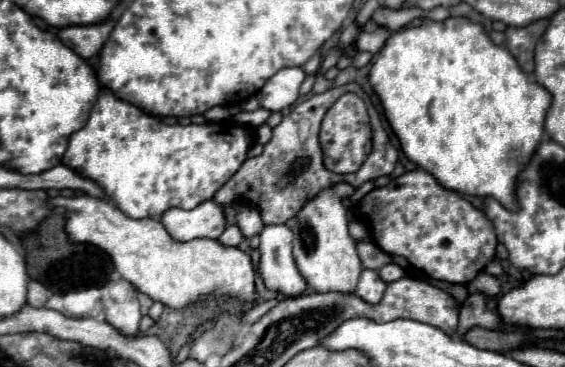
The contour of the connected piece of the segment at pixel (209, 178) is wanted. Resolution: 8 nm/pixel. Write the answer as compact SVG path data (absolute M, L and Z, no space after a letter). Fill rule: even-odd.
M102 87L86 125L70 137L62 163L94 179L122 213L134 219L160 219L172 207L194 209L212 199L240 169L250 143L250 131L236 123L162 125Z

